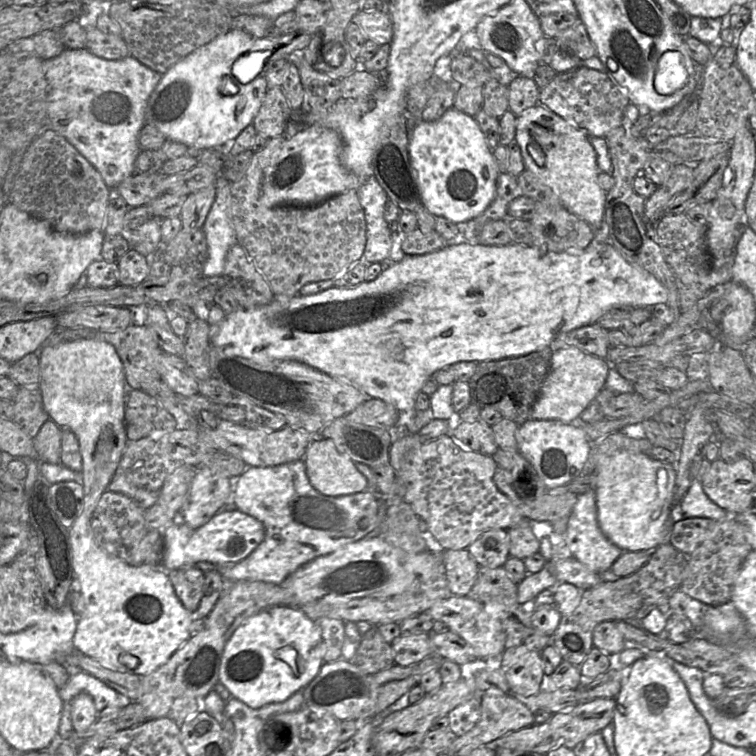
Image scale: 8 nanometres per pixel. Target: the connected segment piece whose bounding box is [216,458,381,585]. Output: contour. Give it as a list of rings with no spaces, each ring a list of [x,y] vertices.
[[[304,458],[273,467],[247,467],[234,482],[232,501],[237,510],[254,517],[264,525],[265,538],[246,559],[236,564],[216,565],[216,570],[226,581],[253,580],[279,585],[301,566],[366,537],[379,527],[381,495],[376,489],[373,470],[363,463],[355,463],[355,467],[367,479],[367,489],[339,497],[325,496],[314,489],[306,473]]]

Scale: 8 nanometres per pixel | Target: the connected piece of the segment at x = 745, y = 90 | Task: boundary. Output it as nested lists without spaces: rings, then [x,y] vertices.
[[[713,58],[711,65],[707,66],[707,69],[704,73],[704,82],[702,85],[702,89],[700,91],[700,105],[699,105],[699,109],[697,112],[695,132],[694,132],[694,134],[688,134],[688,135],[698,135],[698,136],[705,137],[705,138],[713,138],[713,139],[721,140],[721,141],[725,141],[725,142],[733,142],[733,139],[734,139],[737,131],[743,126],[746,126],[746,125],[749,126],[749,117],[751,115],[751,111],[753,108],[753,97],[752,97],[753,92],[754,91],[751,88],[748,80],[746,79],[746,77],[743,75],[743,73],[739,70],[739,68],[736,65],[731,65],[727,68],[722,68],[722,67],[716,65],[714,58]]]

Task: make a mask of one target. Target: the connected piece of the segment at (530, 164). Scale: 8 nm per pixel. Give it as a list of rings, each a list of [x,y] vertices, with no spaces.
[[[536,105],[517,116],[514,142],[520,148],[525,169],[550,187],[568,212],[594,230],[599,229],[604,219],[607,192],[597,182],[600,170],[587,132],[546,107]]]

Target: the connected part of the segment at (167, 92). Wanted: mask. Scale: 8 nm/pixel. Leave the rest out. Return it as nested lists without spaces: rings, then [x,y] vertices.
[[[230,29],[211,42],[195,49],[169,68],[151,93],[145,109],[145,124],[157,128],[167,139],[185,144],[193,150],[203,150],[231,144],[251,125],[268,91],[264,74],[242,84],[232,76],[232,66],[242,55],[250,53],[257,38],[240,29]]]

